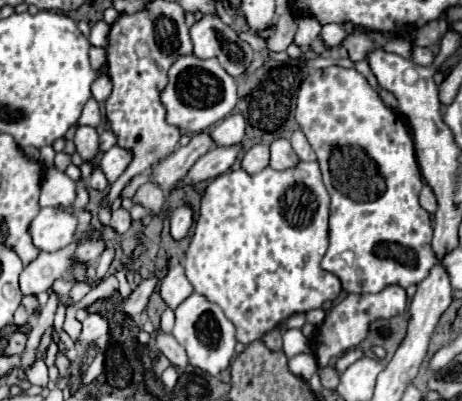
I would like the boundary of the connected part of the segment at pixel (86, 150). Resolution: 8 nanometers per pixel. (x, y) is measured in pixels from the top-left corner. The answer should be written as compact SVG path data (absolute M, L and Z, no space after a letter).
M78 125L76 135L74 135L74 145L76 145L76 151L80 153L80 157L84 161L92 159L98 153L98 133L96 133L96 129L88 127L88 125Z

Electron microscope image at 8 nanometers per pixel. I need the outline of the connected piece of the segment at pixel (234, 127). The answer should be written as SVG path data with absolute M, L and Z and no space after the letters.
M228 115L220 123L216 123L210 129L210 137L214 141L214 147L230 147L242 141L244 137L244 117L242 115Z

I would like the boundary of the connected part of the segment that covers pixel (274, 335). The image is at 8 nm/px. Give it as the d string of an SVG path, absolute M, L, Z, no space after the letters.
M272 329L270 333L264 335L264 345L272 351L280 351L282 349L282 331L280 329Z

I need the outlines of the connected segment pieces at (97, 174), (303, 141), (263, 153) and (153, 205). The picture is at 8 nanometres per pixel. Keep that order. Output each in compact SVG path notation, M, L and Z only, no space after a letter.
M96 169L96 171L92 173L92 177L88 179L88 185L90 185L92 189L96 189L96 191L106 191L106 187L108 187L108 181L106 181L104 173L102 173L100 169Z
M300 129L292 135L290 143L292 143L294 153L300 157L300 161L316 161L316 155L314 155L314 151L312 151L312 147L310 147L308 139L304 137L304 133L302 133Z
M260 143L246 151L246 155L242 159L242 169L246 173L254 175L254 173L260 173L268 165L268 161L270 161L270 149L268 149L268 145Z
M149 181L137 190L132 200L134 204L142 204L154 214L158 214L165 202L165 196L156 183Z

